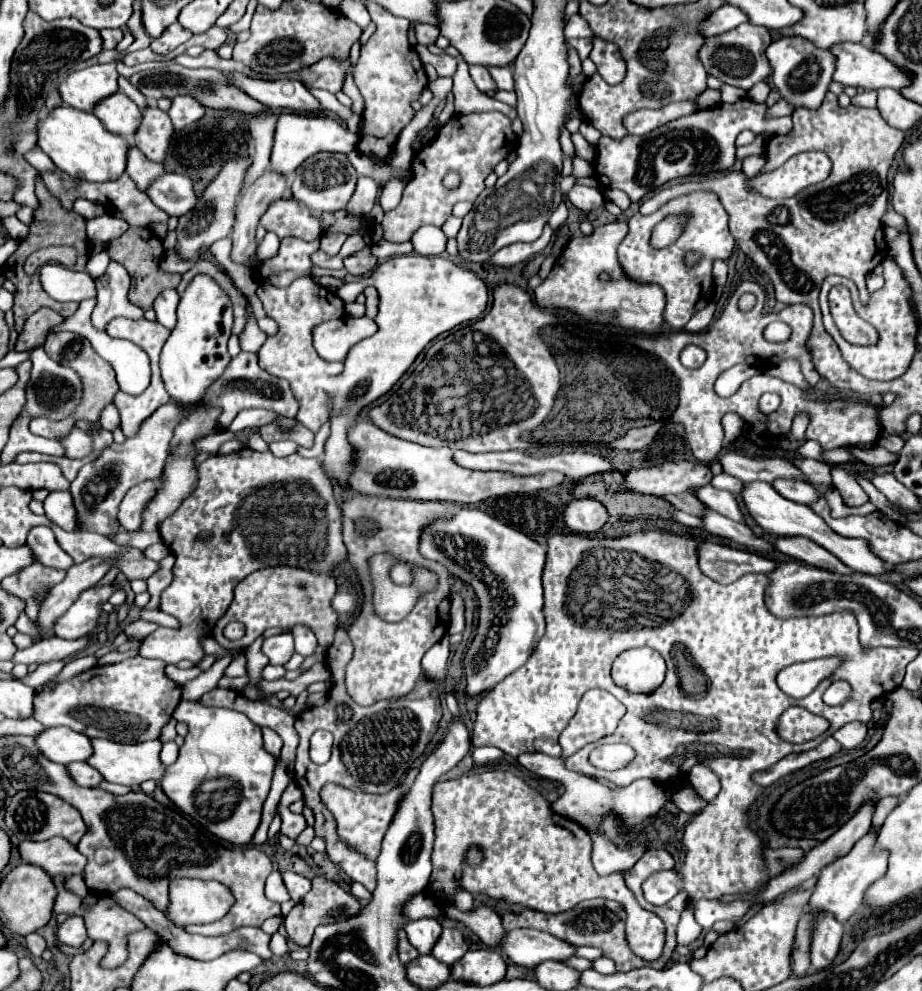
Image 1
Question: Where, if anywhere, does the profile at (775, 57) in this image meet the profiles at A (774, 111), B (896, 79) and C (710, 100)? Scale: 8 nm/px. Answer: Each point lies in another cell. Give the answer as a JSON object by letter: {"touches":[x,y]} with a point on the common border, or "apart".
{"A":{"touches":[787,102]},"B":{"touches":[833,63]},"C":"apart"}

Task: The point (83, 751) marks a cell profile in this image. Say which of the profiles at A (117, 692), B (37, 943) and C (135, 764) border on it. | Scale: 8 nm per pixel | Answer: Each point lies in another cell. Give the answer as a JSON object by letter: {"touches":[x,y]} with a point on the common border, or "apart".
{"A":{"touches":[70,728]},"B":"apart","C":{"touches":[92,749]}}

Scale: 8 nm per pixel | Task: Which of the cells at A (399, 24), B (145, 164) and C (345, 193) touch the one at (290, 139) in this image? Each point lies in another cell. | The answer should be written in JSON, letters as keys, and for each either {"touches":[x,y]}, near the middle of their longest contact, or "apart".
{"A":{"touches":[357,141]},"B":"apart","C":{"touches":[315,154]}}

